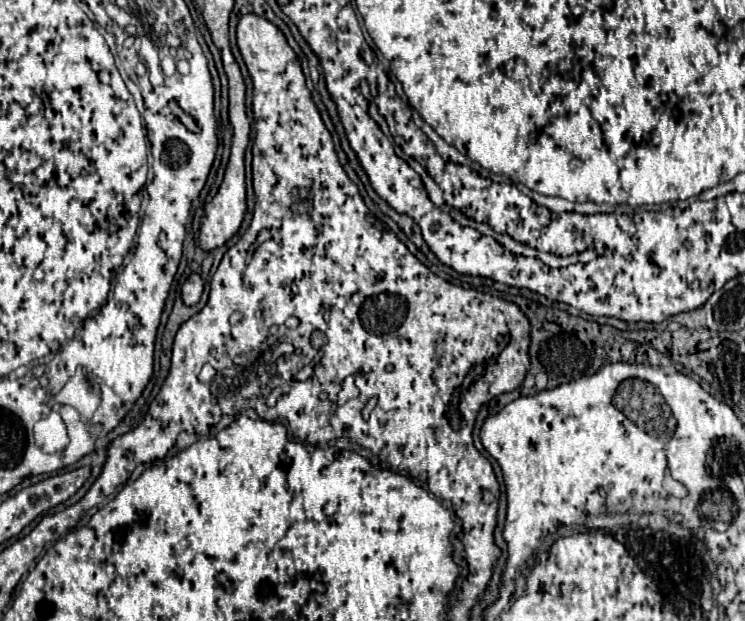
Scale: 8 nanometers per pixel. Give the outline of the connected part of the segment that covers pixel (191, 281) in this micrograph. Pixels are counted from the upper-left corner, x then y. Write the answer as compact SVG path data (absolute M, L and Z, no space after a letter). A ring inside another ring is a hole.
M190 274L188 280L182 286L182 300L184 300L184 304L186 306L196 304L200 300L200 296L202 296L202 290L204 290L202 278L198 274Z

